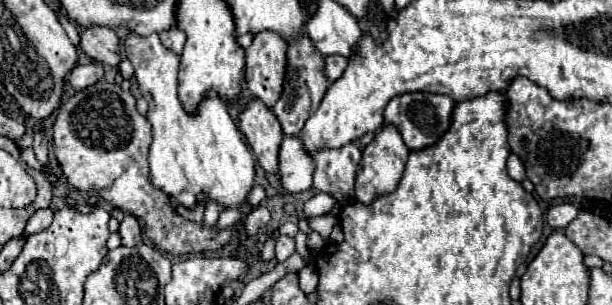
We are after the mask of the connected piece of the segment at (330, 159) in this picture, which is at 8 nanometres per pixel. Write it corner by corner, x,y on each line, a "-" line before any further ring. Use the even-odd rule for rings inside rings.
350,142
342,148
322,148
314,154
314,188
332,194
340,204
354,200
354,178
362,152

